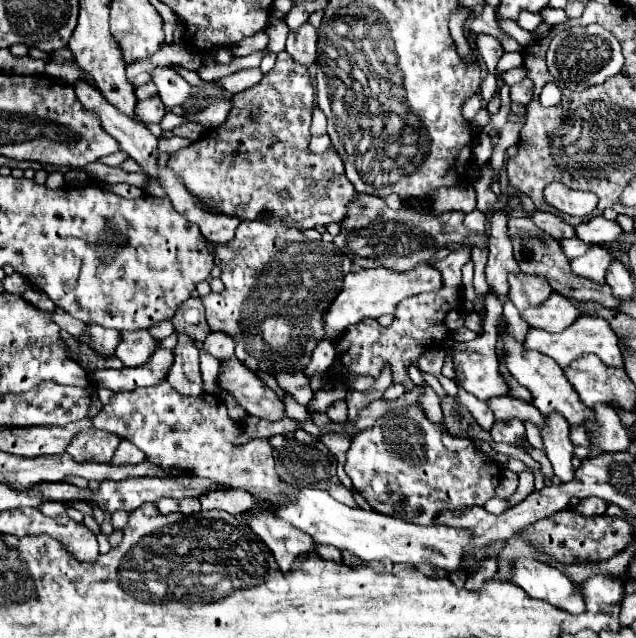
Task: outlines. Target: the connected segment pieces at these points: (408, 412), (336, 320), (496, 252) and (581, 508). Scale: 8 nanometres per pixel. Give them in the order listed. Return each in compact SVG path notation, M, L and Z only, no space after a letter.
M420 406L396 408L368 430L358 432L346 450L344 470L356 492L378 512L414 524L436 524L440 504L448 510L484 506L498 486L500 466L486 460L472 440L456 438L432 424Z
M418 264L410 272L390 272L390 268L362 268L358 272L350 272L344 278L344 288L332 302L330 310L324 314L326 338L342 334L348 326L358 324L364 318L378 318L382 314L394 314L400 300L416 296L420 292L438 292L442 288L440 272L430 264Z
M492 210L488 218L488 264L486 264L486 280L492 286L492 292L504 300L508 296L508 274L518 272L518 264L512 256L512 240L508 236L508 212Z
M586 498L586 500L580 500L578 506L572 506L572 510L578 512L578 514L582 514L582 516L592 516L592 514L604 514L608 506L610 506L610 504L606 504L604 500Z

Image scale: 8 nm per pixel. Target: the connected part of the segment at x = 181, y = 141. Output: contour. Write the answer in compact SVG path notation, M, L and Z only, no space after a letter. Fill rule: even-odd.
M172 136L172 138L160 138L160 144L158 144L158 154L162 154L162 152L166 152L166 154L174 154L174 152L178 152L180 148L184 148L184 146L188 146L190 144L190 140L186 140L186 138L180 138L180 136Z

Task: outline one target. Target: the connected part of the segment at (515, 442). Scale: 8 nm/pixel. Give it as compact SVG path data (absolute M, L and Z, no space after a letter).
M498 420L494 424L494 428L490 430L494 442L504 442L504 444L510 444L510 446L518 446L520 450L526 452L526 430L524 430L524 424L520 420Z

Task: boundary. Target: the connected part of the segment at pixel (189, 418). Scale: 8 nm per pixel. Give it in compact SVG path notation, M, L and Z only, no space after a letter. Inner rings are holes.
M162 380L158 386L114 394L92 422L94 428L116 432L136 444L144 452L145 460L152 464L182 468L196 476L230 484L232 488L252 490L258 496L280 492L280 478L274 470L268 440L252 440L238 448L232 446L232 420L226 414L224 402L212 394L182 396L168 380Z

